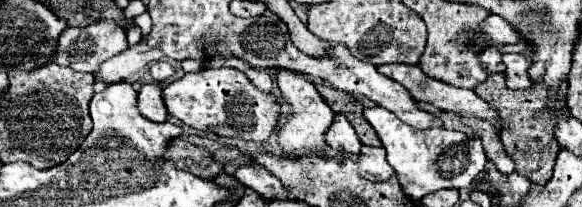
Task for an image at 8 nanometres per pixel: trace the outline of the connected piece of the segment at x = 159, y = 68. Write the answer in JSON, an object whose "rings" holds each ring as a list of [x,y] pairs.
{"rings":[[[158,61],[158,63],[152,63],[152,65],[150,65],[150,75],[154,77],[156,83],[162,83],[162,81],[168,79],[170,75],[174,75],[174,67],[172,67],[170,63]]]}

